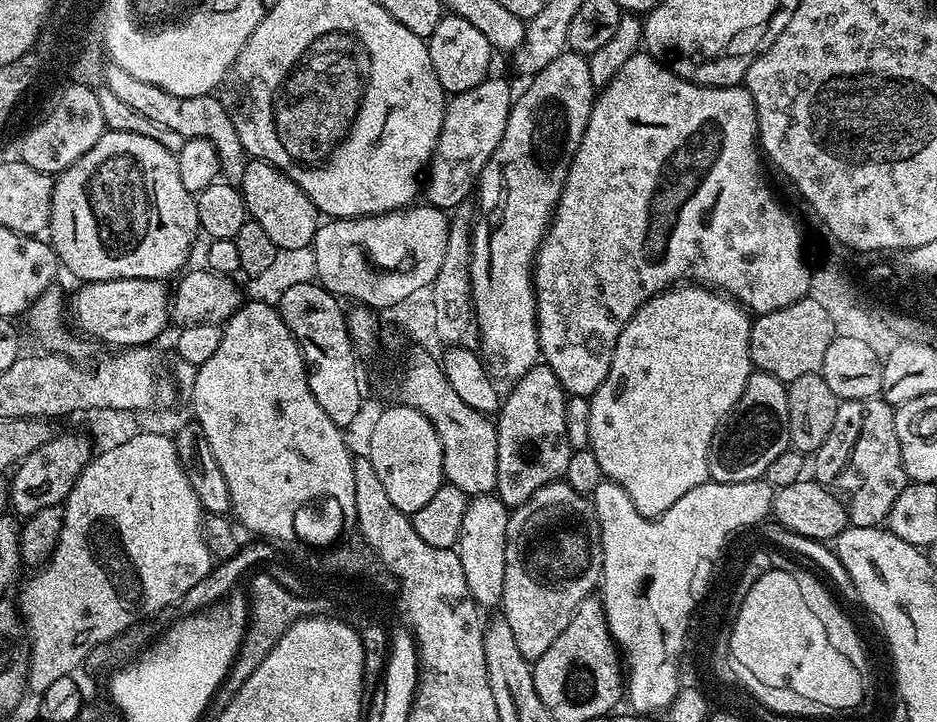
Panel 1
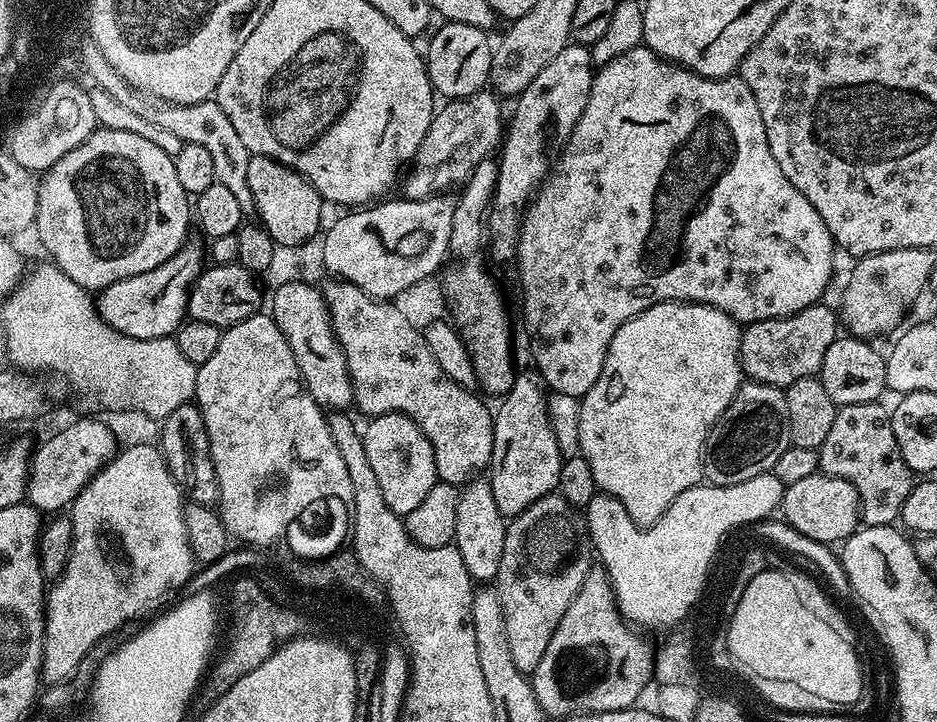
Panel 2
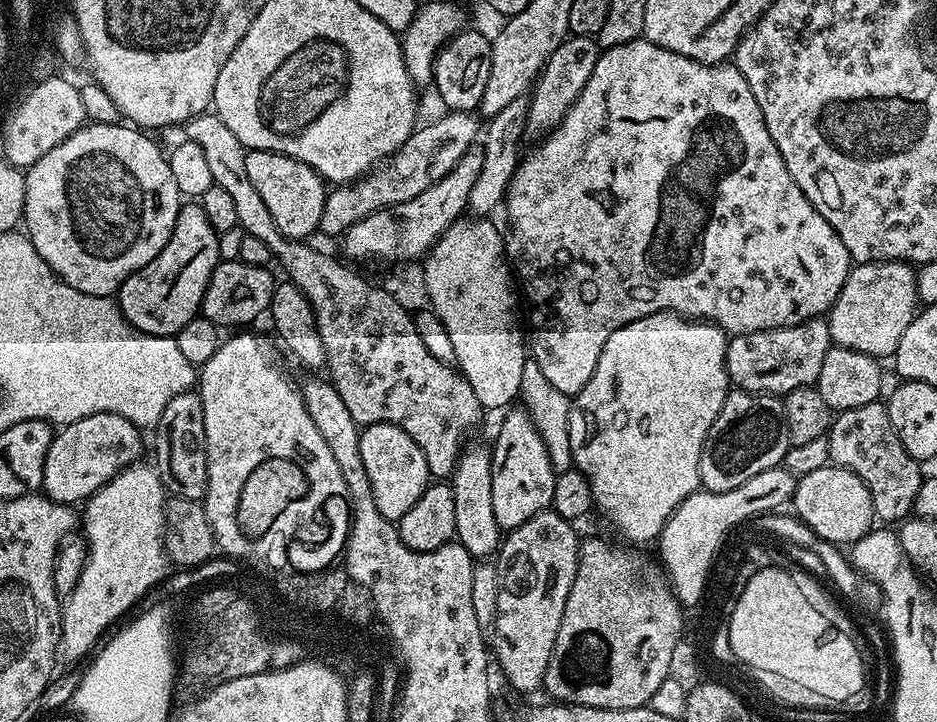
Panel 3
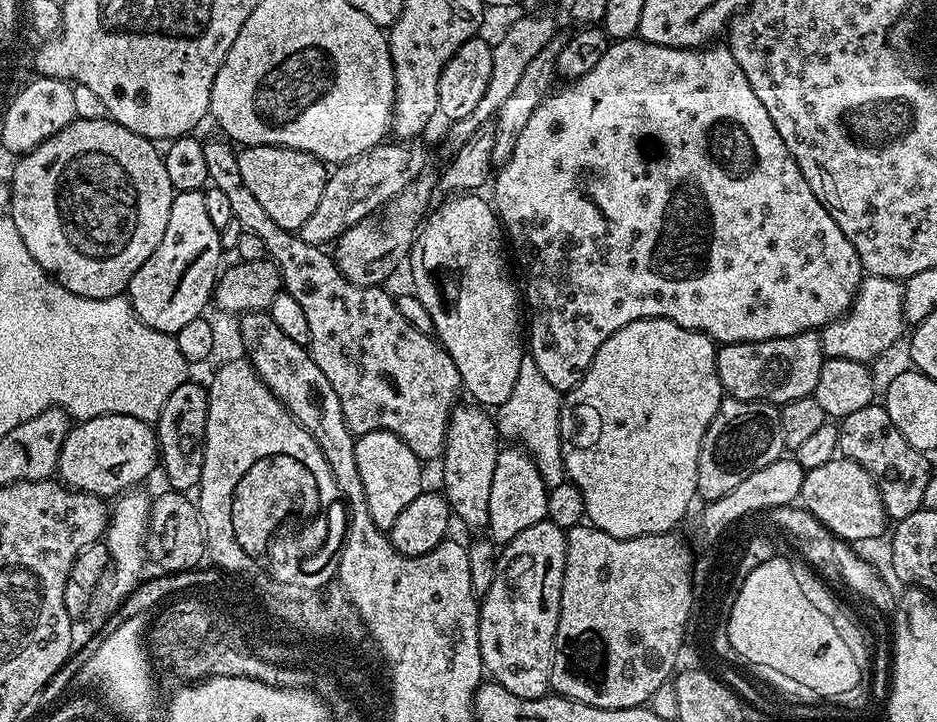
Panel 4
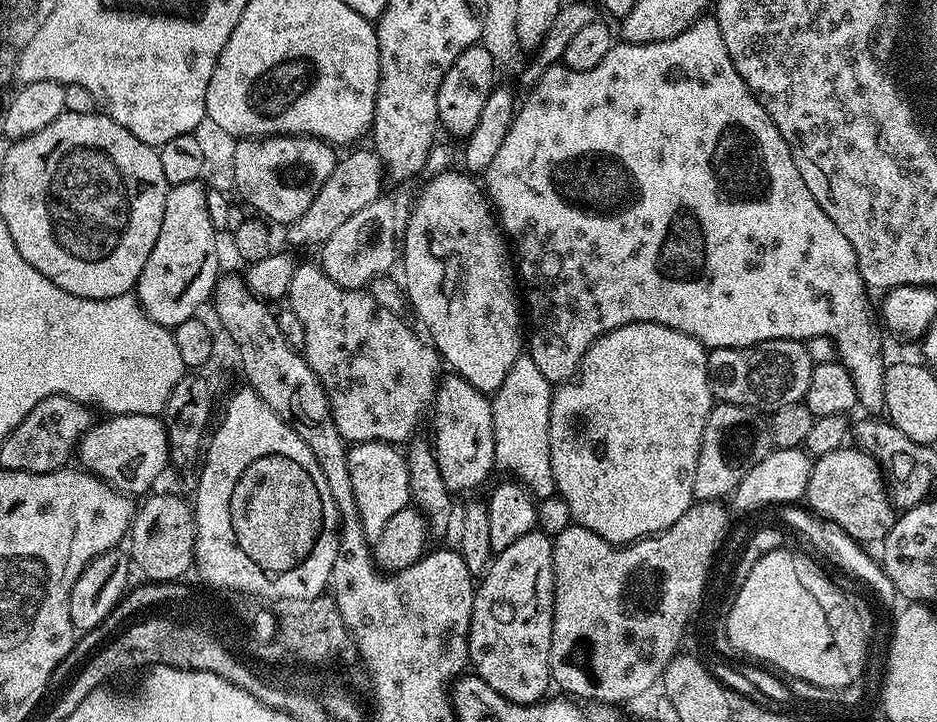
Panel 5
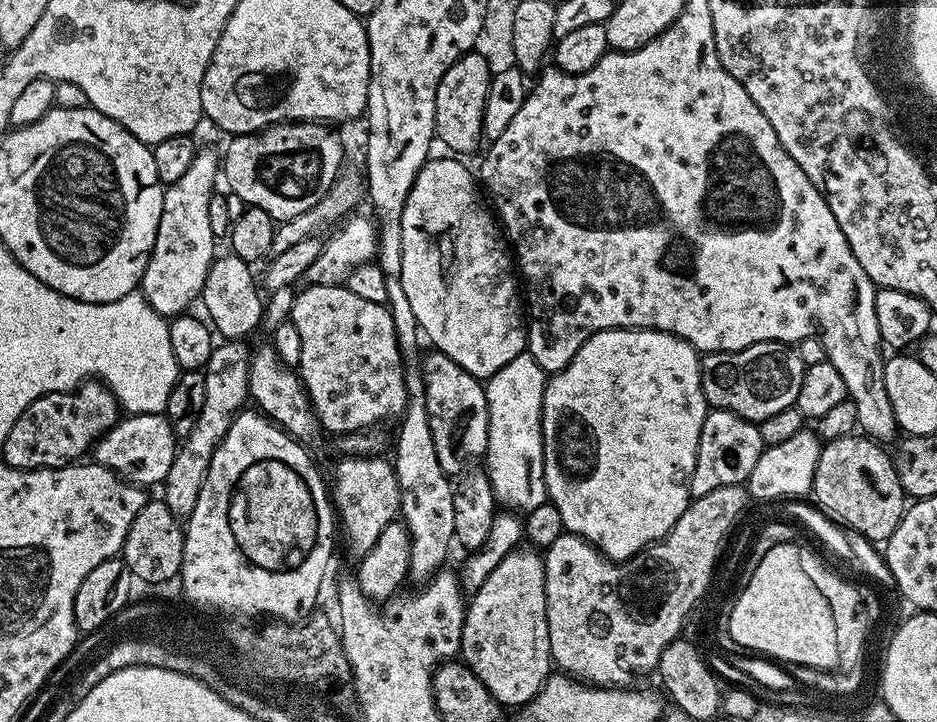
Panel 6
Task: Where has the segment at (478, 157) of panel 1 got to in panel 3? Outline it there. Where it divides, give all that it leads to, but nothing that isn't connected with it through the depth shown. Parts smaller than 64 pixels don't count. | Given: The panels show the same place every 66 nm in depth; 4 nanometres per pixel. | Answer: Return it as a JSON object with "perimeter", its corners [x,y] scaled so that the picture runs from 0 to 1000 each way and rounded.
{"perimeter":[[[481,152],[473,158],[475,161],[467,162],[462,172],[449,170],[419,216],[387,247],[355,259],[346,274],[340,320],[350,327],[366,328],[368,319],[378,313],[378,307],[407,291],[422,289],[424,283],[438,280],[438,274],[446,274],[450,263],[480,241],[493,213],[509,198],[509,162],[502,155]]]}

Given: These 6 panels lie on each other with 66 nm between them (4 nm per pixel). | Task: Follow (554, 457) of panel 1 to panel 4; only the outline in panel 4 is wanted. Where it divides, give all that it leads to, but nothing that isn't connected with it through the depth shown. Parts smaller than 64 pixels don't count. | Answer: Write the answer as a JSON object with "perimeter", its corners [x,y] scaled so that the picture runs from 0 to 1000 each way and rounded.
{"perimeter":[[[555,618],[535,619],[523,672],[520,741],[530,755],[537,756],[553,745],[557,734],[585,719],[585,679],[578,668],[578,657],[574,657],[574,645],[568,639],[567,629]]]}

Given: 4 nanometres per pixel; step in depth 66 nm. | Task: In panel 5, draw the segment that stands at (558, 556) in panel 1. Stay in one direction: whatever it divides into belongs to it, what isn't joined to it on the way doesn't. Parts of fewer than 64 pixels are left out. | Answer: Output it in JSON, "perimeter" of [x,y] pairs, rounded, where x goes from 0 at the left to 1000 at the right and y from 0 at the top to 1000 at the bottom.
{"perimeter":[[[575,734],[557,740],[553,751],[528,766],[507,817],[499,880],[503,929],[527,950],[531,961],[554,975],[582,968],[585,953],[590,952],[587,922],[591,856],[589,742]]]}

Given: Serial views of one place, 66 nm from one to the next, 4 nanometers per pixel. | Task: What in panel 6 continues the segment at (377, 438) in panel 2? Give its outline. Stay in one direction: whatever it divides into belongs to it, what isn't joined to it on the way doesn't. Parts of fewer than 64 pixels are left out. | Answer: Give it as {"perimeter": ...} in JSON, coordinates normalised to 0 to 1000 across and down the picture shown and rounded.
{"perimeter":[[[367,632],[359,648],[359,661],[352,665],[352,691],[365,733],[365,748],[371,752],[377,773],[390,770],[403,751],[403,740],[424,719],[427,708],[425,662],[417,636],[404,632]]]}

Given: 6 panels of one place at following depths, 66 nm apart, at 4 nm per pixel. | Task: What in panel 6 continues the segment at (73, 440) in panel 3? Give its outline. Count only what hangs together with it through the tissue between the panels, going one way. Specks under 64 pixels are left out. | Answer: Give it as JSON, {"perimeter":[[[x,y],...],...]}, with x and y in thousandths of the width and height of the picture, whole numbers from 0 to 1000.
{"perimeter":[[[137,573],[125,582],[124,589],[102,611],[100,637],[139,670],[171,673],[174,672],[177,657],[181,657],[181,640],[186,640],[189,619],[190,605],[185,598],[184,586],[180,584],[178,575]]]}

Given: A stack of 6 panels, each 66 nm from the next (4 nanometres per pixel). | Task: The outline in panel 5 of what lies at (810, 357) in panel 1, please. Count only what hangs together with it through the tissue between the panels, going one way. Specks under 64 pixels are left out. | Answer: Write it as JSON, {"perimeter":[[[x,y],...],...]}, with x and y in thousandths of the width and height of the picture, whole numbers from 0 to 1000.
{"perimeter":[[[819,471],[803,482],[761,482],[756,488],[756,528],[761,550],[771,560],[787,560],[793,565],[827,568],[840,560],[853,560],[864,535],[869,506],[862,478],[856,471]]]}

